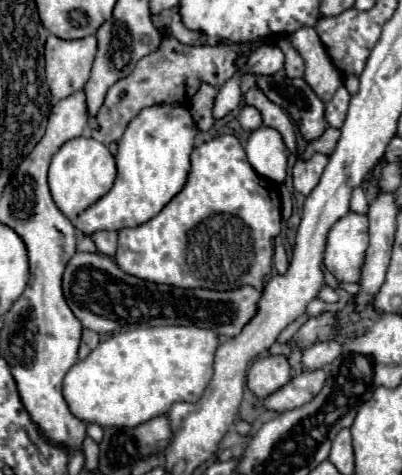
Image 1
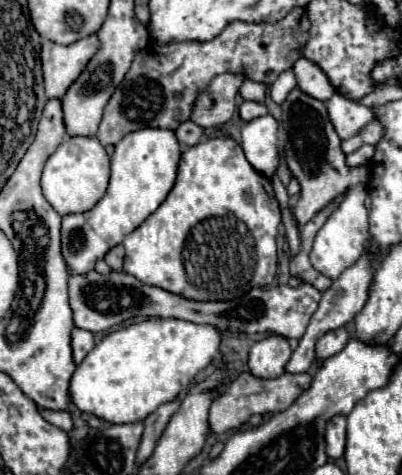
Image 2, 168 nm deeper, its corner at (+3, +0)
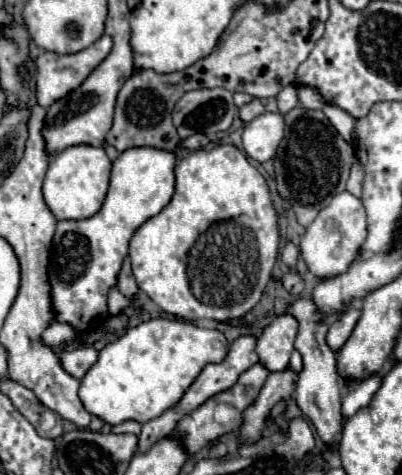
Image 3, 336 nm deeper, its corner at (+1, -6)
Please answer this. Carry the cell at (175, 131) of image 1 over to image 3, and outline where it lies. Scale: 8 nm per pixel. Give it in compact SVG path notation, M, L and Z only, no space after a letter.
M129 148L119 154L111 168L111 184L101 210L87 220L63 220L57 224L53 236L51 260L49 260L49 280L53 286L51 300L55 300L57 322L69 322L83 332L93 332L107 318L107 292L117 284L117 272L127 258L127 248L133 232L149 218L159 214L171 200L175 190L175 154L159 148Z

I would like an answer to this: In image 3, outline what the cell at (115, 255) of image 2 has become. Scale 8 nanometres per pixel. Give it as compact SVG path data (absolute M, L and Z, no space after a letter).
M125 260L123 266L121 266L121 272L119 272L119 276L117 276L117 288L119 288L119 292L121 292L123 296L127 296L127 298L139 294L137 282L135 282L135 278L133 278L133 274L131 274L131 264L129 264L129 260Z

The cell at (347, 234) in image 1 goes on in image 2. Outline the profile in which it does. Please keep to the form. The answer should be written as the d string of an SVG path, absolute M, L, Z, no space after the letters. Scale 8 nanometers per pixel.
M363 184L351 186L345 196L343 202L337 204L337 208L329 214L329 218L325 220L325 224L319 228L315 240L313 240L313 248L311 248L311 264L315 270L319 270L323 276L335 280L341 276L341 272L349 266L353 266L353 262L357 262L357 258L365 252L367 240L369 240L369 222L367 222L367 208L365 208L365 198L367 198L367 190Z

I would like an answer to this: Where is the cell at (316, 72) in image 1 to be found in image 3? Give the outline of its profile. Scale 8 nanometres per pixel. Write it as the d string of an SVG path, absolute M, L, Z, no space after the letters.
M297 84L297 94L299 94L299 102L305 106L305 108L311 108L311 110L321 110L325 106L325 100L323 96L317 92L317 88L313 86L305 86L305 84Z

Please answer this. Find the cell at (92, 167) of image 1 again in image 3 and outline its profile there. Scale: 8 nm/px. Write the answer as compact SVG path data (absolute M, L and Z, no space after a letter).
M71 146L51 158L45 182L43 196L49 210L57 220L81 220L91 218L103 204L107 188L109 188L109 172L111 160L105 154L103 146Z

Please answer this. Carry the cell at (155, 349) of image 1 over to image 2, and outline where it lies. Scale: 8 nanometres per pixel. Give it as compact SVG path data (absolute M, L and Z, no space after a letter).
M151 318L119 330L109 332L77 366L69 394L81 412L89 412L111 424L133 424L155 412L161 404L171 402L183 388L187 388L217 356L219 332L209 324L195 324L177 318Z

